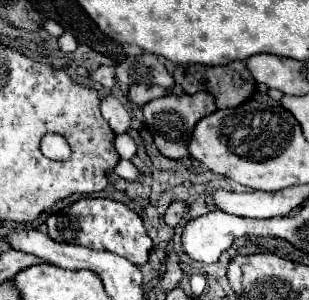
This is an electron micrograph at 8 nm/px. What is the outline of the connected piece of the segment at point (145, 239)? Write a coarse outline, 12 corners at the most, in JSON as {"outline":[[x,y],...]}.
{"outline":[[80,199],[50,215],[54,241],[144,265],[142,217],[112,199]]}

